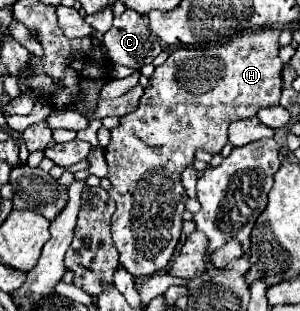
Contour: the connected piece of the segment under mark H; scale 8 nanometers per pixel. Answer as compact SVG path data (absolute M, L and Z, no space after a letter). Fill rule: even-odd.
M261 28L237 36L221 46L193 46L179 48L169 54L163 66L157 66L149 78L149 86L141 96L137 110L121 118L121 126L111 130L111 142L105 148L105 158L109 164L109 196L115 200L117 210L113 214L111 234L113 244L119 250L119 264L135 278L151 276L163 272L175 252L181 238L181 224L185 212L187 192L179 180L185 164L193 164L195 150L205 148L207 152L221 152L227 144L227 128L233 120L253 118L257 108L267 108L279 104L281 96L281 70L283 62L279 58L279 34L277 28Z

